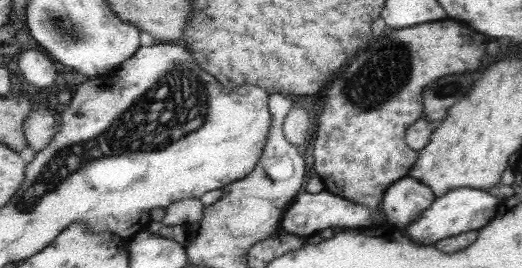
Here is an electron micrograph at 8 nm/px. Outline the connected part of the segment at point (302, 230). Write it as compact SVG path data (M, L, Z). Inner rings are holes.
M302 192L297 195L290 204L288 210L284 214L284 218L281 219L281 228L283 232L293 234L294 236L310 236L318 230L324 228L362 228L366 229L366 226L372 224L373 212L354 204L353 201L344 200L344 198L338 198L334 194L328 194L328 192L317 192L317 194L309 194L308 192Z

